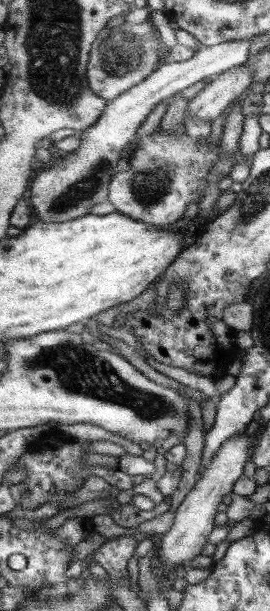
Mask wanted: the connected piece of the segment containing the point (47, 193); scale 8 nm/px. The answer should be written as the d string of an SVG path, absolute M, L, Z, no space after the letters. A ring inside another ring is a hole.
M253 39L204 46L188 61L162 63L144 81L109 101L103 117L80 135L82 145L73 154L57 158L52 166L32 179L27 199L33 221L64 223L90 215L92 207L109 199L112 179L126 169L125 162L121 160L122 151L128 143L133 143L140 125L148 119L152 109L208 76L217 76L243 65L250 56L248 48Z

